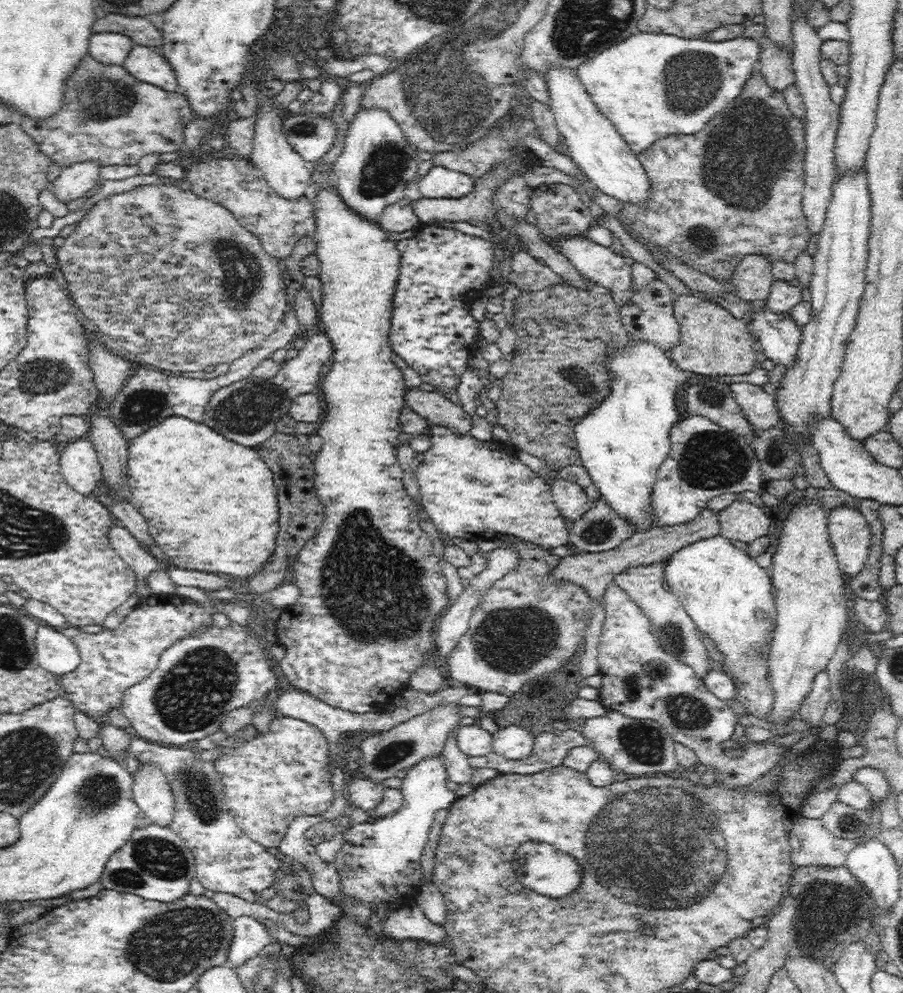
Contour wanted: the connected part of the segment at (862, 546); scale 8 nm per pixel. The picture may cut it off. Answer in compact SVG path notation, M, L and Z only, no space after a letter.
M838 506L829 514L830 541L839 569L856 577L866 565L870 552L870 527L858 506Z

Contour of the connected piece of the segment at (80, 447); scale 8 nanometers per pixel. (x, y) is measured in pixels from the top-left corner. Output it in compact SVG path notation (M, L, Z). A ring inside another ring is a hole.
M88 437L67 442L60 453L60 473L80 494L87 496L102 483L101 464Z

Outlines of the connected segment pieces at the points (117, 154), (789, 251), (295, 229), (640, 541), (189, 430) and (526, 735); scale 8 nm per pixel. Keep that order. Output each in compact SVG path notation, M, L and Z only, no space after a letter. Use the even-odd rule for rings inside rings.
M88 53L65 83L63 106L57 114L46 120L34 120L23 115L16 117L26 133L34 138L40 150L52 157L62 170L84 161L96 161L101 166L136 166L145 154L172 152L185 144L184 129L195 116L181 91L166 92L159 86L138 81L126 72L124 66L104 65L94 61Z
M757 70L751 75L747 84L742 88L742 93L736 98L729 108L714 116L700 132L685 135L668 135L654 142L646 150L637 154L637 159L650 179L649 197L645 203L623 203L619 222L625 230L637 240L641 240L649 250L652 246L661 248L673 254L676 260L686 266L715 278L716 280L730 281L738 263L750 254L765 256L769 262L794 262L798 254L805 250L810 240L811 232L808 230L805 214L802 210L802 190L804 184L804 155L805 155L805 125L804 120L796 119L785 102L783 92L778 92L768 86L766 79Z
M249 157L237 160L220 158L208 160L201 164L193 164L189 170L185 171L184 180L192 184L192 191L199 197L209 198L230 210L246 230L255 234L260 241L262 241L262 246L266 249L266 252L277 259L290 256L290 252L294 250L298 240L308 235L314 235L316 230L316 217L312 198L307 197L305 194L297 199L288 199L278 195L278 193L268 185L265 178L261 176L259 169L253 164Z
M705 509L696 519L686 522L686 524L660 526L660 528L652 526L649 530L638 531L613 550L562 557L562 560L552 569L552 577L558 581L564 581L564 583L578 585L588 593L593 604L603 602L605 591L614 582L616 574L621 574L633 566L664 562L691 543L717 536L719 534L719 514L720 512L716 513Z
M172 416L132 438L128 450L127 473L131 503L148 520L152 516L150 534L172 563L185 569L220 572L241 579L260 572L276 548L274 540L279 530L276 498L272 498L276 494L273 472L265 462L258 462L255 447L242 448L242 445L226 440L218 431L210 430L203 422Z
M522 726L499 728L492 736L493 751L510 760L528 758L534 748L534 738L531 729Z

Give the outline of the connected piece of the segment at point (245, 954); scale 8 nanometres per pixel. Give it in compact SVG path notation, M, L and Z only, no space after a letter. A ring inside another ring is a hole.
M246 915L239 916L233 922L227 964L236 970L260 952L269 948L278 949L281 945L260 920Z

